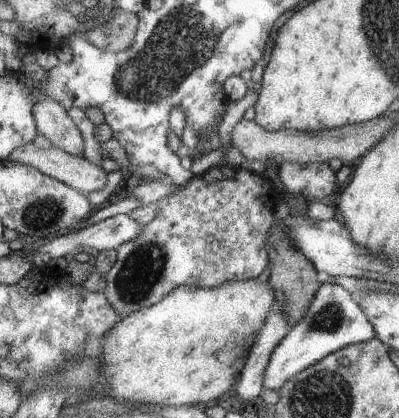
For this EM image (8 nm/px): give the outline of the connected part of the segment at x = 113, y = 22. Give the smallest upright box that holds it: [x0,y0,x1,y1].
[87,10,140,53]

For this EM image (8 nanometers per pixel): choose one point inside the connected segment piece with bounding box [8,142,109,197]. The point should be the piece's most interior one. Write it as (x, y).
(84, 176)

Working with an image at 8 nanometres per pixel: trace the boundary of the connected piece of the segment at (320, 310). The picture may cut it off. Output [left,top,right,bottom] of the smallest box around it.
[264,282,377,392]

